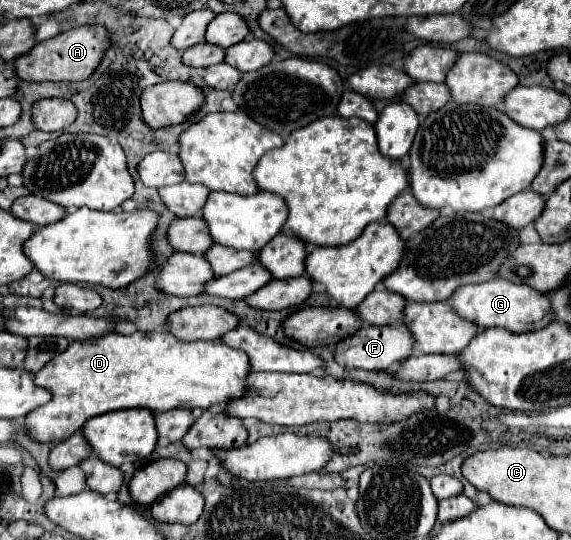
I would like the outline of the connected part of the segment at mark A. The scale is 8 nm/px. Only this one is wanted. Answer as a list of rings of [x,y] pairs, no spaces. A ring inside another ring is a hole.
[[[84,25],[78,29],[70,29],[52,39],[40,41],[30,51],[30,55],[22,55],[20,59],[16,59],[16,73],[22,81],[84,81],[98,69],[110,45],[110,31],[106,31],[106,27],[102,25]]]

